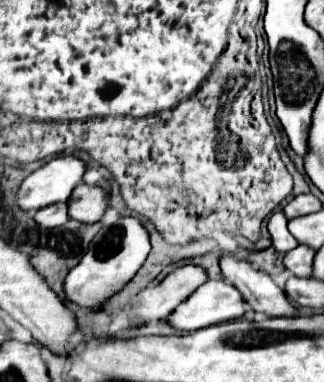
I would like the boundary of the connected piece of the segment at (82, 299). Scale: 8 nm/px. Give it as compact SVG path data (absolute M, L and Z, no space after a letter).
M121 217L111 225L103 225L95 239L89 243L87 253L81 261L69 269L63 289L71 303L85 307L85 309L103 309L105 303L115 297L139 271L143 261L151 251L149 233L135 217Z

